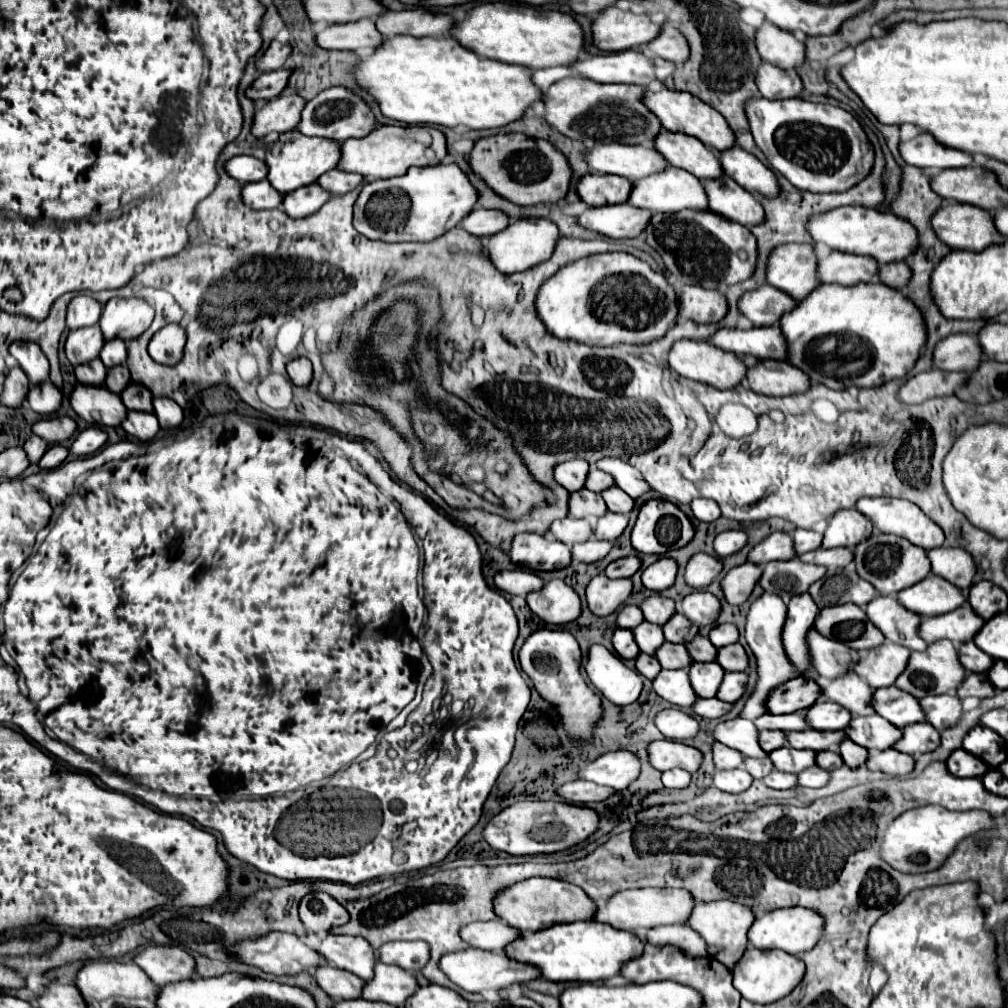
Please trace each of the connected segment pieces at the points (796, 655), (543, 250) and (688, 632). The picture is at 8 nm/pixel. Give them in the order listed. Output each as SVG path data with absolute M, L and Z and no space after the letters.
M810 594L794 596L788 604L788 618L782 634L782 642L786 648L788 658L796 668L810 670L808 666L808 646L804 646L804 634L808 634L810 628L814 628L816 614L820 614L820 608L816 602L812 602Z
M520 218L514 224L510 224L508 230L502 230L490 238L484 238L484 248L486 248L484 252L500 272L512 274L512 272L528 270L548 260L556 246L556 238L558 238L558 228L554 222L546 218Z
M682 612L674 614L664 624L662 630L664 630L664 636L666 636L668 642L682 642L682 644L688 642L688 640L692 640L698 634L698 628L692 622L688 622L688 618L684 618Z

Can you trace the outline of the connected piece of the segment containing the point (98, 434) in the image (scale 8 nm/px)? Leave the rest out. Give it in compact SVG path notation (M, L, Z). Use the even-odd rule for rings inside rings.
M92 426L92 428L82 430L82 432L76 436L76 440L74 440L70 452L72 452L74 456L90 456L90 454L98 452L98 450L104 446L106 440L108 440L108 434L106 434L102 428Z

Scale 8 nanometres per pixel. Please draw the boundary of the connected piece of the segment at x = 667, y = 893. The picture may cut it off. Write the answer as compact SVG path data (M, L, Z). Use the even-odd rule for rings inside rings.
M640 888L640 890L624 890L612 896L608 902L598 904L596 920L606 922L620 930L650 930L652 926L662 924L684 924L688 922L688 914L692 912L694 898L688 890L678 888Z

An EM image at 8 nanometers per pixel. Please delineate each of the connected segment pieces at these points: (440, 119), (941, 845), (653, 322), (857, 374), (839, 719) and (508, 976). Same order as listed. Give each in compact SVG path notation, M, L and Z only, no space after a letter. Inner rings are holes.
M394 36L384 40L372 56L360 60L354 70L356 80L380 102L382 114L406 122L406 124L434 124L434 126L468 126L472 130L482 128L500 128L514 120L520 120L528 106L544 98L544 92L532 82L532 70L526 66L504 64L498 60L488 60L472 50L460 46L452 36L450 38L412 38L412 36Z
M942 806L914 808L898 816L888 826L880 854L898 872L908 872L908 874L932 872L944 864L944 860L956 850L956 846L966 836L972 836L980 830L996 830L996 822L986 810L950 812Z
M608 252L580 258L560 268L546 284L538 290L536 310L548 332L558 338L572 338L588 346L612 346L612 344L648 344L666 336L676 324L678 300L676 292L668 284L662 272L654 272L646 262L626 252Z
M882 282L840 286L820 284L798 306L784 314L780 328L788 338L788 362L832 390L850 386L876 388L894 378L904 378L926 346L924 318L908 298Z
M816 702L814 706L808 708L806 714L808 722L816 730L844 730L848 722L852 720L852 714L844 710L842 706L836 706L834 702Z
M468 948L468 950L446 954L440 960L440 968L446 972L446 976L454 984L458 984L460 988L468 992L484 992L484 990L498 992L498 990L508 988L510 984L522 984L522 982L540 978L540 970L536 970L536 966L528 966L526 962L512 962L512 958L508 958L504 952L496 954L496 952L488 952L480 948Z

